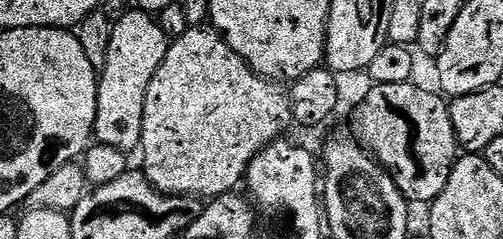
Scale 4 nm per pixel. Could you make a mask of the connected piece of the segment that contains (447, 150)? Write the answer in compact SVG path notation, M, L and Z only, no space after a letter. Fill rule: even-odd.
M411 81L372 84L367 98L359 105L353 133L363 148L391 174L407 202L430 203L445 191L461 146L453 131L448 102L438 92L430 93L415 84Z

